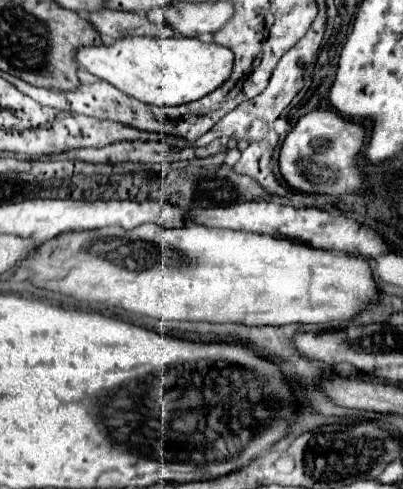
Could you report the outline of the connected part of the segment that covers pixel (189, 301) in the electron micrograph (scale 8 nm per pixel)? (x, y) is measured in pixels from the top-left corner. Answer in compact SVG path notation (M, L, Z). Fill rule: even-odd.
M142 224L134 230L100 228L92 232L68 232L44 242L34 256L20 264L20 268L34 272L30 282L38 288L68 294L78 300L114 304L160 320L240 322L246 326L330 324L366 312L380 296L380 288L372 278L372 268L366 258L310 248L264 234L218 230L196 224L186 228Z

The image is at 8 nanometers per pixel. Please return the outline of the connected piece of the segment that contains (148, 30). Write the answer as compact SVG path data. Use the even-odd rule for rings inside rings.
M96 10L88 14L90 24L108 38L126 38L126 36L172 36L170 26L156 26L148 22L144 16L136 12L122 12L122 10Z

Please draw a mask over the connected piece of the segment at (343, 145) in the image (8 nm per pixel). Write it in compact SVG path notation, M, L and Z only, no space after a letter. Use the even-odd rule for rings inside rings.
M314 110L302 116L292 130L286 134L278 166L286 184L294 190L316 192L316 194L368 194L368 186L356 170L356 154L364 142L364 126L344 120L340 114L330 110Z

